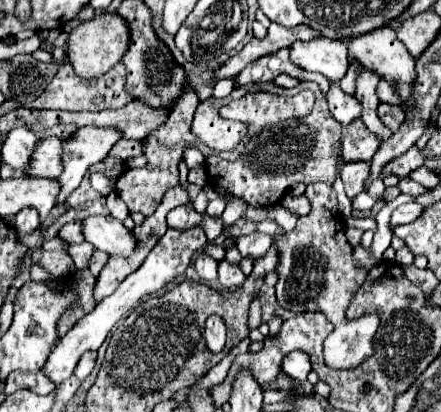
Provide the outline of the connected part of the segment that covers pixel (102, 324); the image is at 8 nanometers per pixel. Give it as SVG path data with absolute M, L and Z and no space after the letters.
M193 227L193 229L187 229L187 231L169 229L169 231L159 239L159 243L151 249L151 253L147 255L147 259L143 261L143 265L141 265L135 273L131 273L127 279L123 279L123 283L115 289L115 293L111 293L111 295L109 295L107 299L103 299L101 303L97 303L97 307L95 307L89 315L85 315L83 319L79 319L79 321L67 331L67 335L65 335L63 339L59 339L59 343L55 345L55 351L51 351L51 355L49 355L49 359L47 359L45 367L43 367L43 373L45 373L55 385L67 381L67 379L73 375L73 371L75 371L75 367L77 367L77 363L79 363L79 359L81 359L81 355L83 355L85 351L93 351L93 349L97 351L97 349L103 345L103 341L105 341L105 337L109 335L109 331L115 327L115 323L117 323L129 309L133 309L139 299L143 299L143 297L147 297L147 295L151 295L151 293L157 293L159 289L165 289L171 281L175 281L177 277L185 275L185 271L187 271L187 267L191 265L193 257L195 257L195 255L201 251L201 247L205 247L205 245L207 245L207 237L205 237L205 233L203 233L201 227Z

